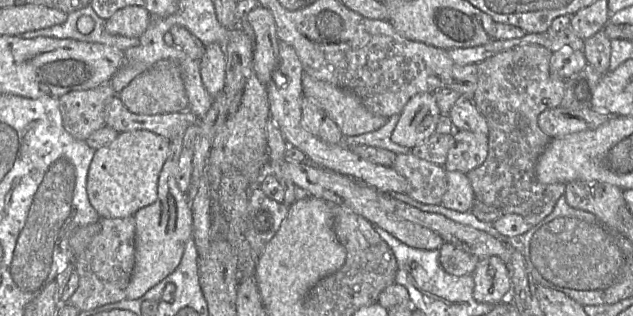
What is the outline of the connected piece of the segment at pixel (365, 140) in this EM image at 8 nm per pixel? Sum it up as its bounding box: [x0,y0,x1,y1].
[342,115,411,154]

